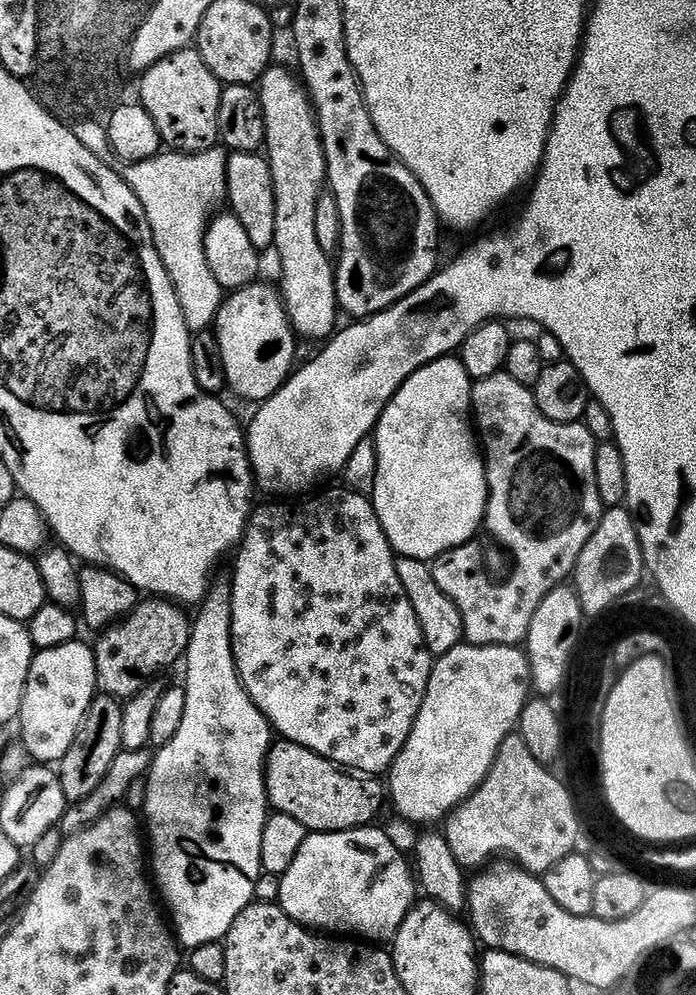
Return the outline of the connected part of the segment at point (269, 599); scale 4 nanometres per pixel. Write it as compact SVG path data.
M349 486L341 487L328 488L325 492L313 491L299 498L272 498L269 499L272 500L269 504L257 503L249 512L248 520L244 524L243 537L234 552L236 565L233 566L232 572L230 571L232 653L238 678L246 694L250 694L254 706L262 710L277 737L298 742L298 746L306 746L306 750L314 750L314 754L322 754L322 758L332 760L341 768L353 773L384 774L394 762L398 750L402 750L414 726L414 718L418 718L418 710L426 694L426 682L430 678L434 658L422 642L422 630L418 626L418 618L414 618L410 598L406 598L406 590L402 590L402 582L398 582L396 556L378 522L378 514L371 499L365 493Z

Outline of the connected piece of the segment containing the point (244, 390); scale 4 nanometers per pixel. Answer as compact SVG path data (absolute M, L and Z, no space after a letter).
M253 282L233 288L221 299L214 331L222 356L224 382L244 400L263 402L275 394L293 371L297 337L284 313L284 302L275 287Z

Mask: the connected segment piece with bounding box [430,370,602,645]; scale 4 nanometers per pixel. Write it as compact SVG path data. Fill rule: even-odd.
M503 370L481 380L472 380L471 419L478 433L484 457L484 476L488 480L488 506L484 520L488 532L508 551L512 569L501 580L492 580L484 552L476 542L460 544L431 561L434 582L449 596L462 614L464 640L469 644L519 645L528 634L530 618L538 610L538 602L550 594L554 585L567 581L576 566L576 559L586 546L586 538L594 534L600 521L602 505L598 486L594 486L594 450L597 441L583 422L554 422L538 410L531 387L514 382Z

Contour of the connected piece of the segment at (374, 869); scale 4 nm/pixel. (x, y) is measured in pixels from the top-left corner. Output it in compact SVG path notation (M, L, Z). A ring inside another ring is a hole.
M377 826L347 828L341 832L308 832L307 835L305 835L302 846L298 846L298 854L294 854L294 862L290 862L290 866L286 866L286 870L279 873L280 897L278 897L278 903L281 910L309 930L323 930L328 934L351 934L353 937L363 938L368 942L384 942L395 936L398 926L402 922L402 918L406 918L406 914L412 909L412 905L417 903L418 885L409 857L407 860L407 858L396 849L395 842L392 841L382 829L376 827Z

